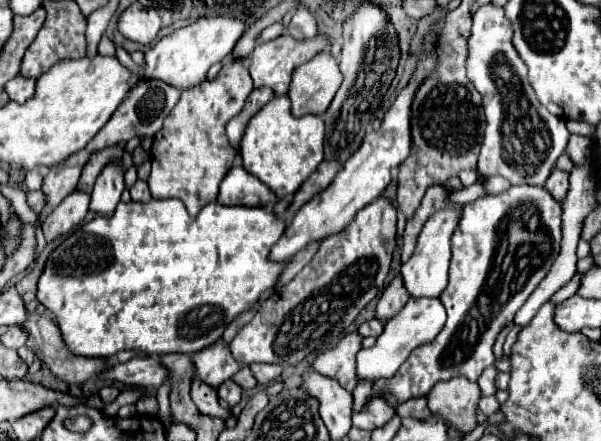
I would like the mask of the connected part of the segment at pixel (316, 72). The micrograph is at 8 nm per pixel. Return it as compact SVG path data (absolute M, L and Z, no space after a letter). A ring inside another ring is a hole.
M330 51L318 53L308 63L300 65L290 83L290 101L294 117L324 115L334 93L342 83L342 73Z

